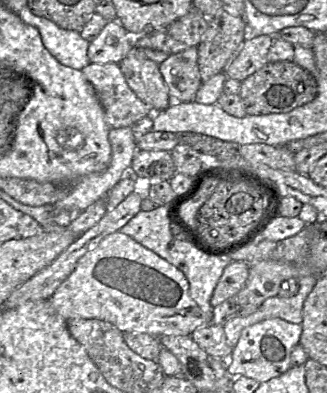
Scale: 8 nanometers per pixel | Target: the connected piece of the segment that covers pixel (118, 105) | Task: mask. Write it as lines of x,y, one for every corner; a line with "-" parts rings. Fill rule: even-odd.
117,63
89,64
82,73
93,86
110,129
132,127
153,111
128,86

